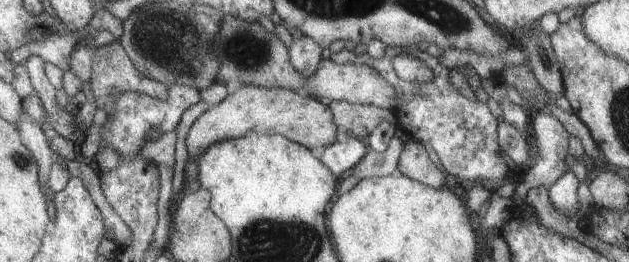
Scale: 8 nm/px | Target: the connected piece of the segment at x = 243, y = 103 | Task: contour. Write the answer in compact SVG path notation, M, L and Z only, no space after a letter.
M243 86L229 94L221 103L209 107L191 126L186 139L189 153L184 173L187 188L191 192L200 189L199 180L197 180L197 176L199 176L197 156L201 156L207 146L223 140L242 138L249 132L279 134L307 149L313 149L334 144L337 126L333 122L329 106L315 100L315 97L287 88Z

